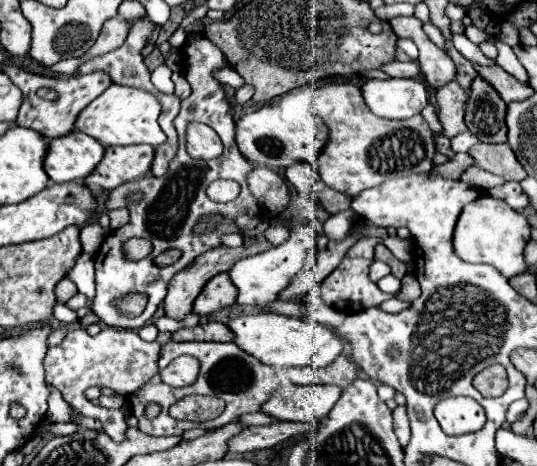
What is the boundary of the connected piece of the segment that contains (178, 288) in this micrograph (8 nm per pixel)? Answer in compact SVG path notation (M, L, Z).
M256 238L254 244L248 246L248 248L246 248L246 246L242 246L242 248L226 248L226 246L222 246L222 248L214 248L212 252L206 252L204 256L198 256L188 268L184 268L182 272L178 272L178 274L170 280L168 296L164 298L164 314L166 314L168 318L174 318L174 320L184 320L184 318L192 312L192 304L194 304L196 296L202 292L202 288L206 286L206 282L208 282L210 278L214 278L216 274L228 272L228 268L232 268L232 264L238 262L240 258L244 258L244 256L248 256L248 254L252 256L252 254L264 252L264 250L268 250L268 248L270 248L270 244L268 244L266 240Z

